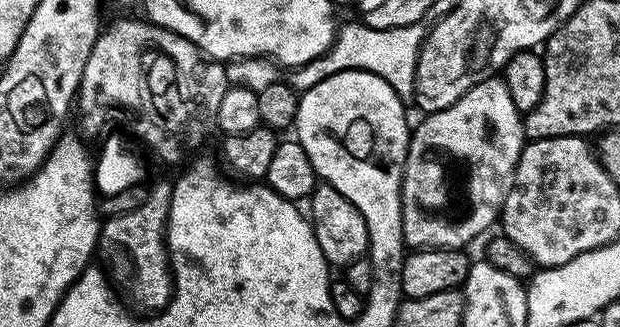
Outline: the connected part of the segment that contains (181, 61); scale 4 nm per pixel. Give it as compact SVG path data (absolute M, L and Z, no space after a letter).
M146 17L138 18L132 23L115 23L100 30L99 39L93 45L93 53L89 53L89 61L81 77L77 111L83 114L83 123L91 131L105 126L107 115L123 123L131 123L136 137L157 158L167 163L182 164L188 158L186 155L197 150L206 141L207 134L216 130L217 109L221 109L221 97L225 97L229 86L225 66L219 61L205 61L199 48L176 31L152 23Z

